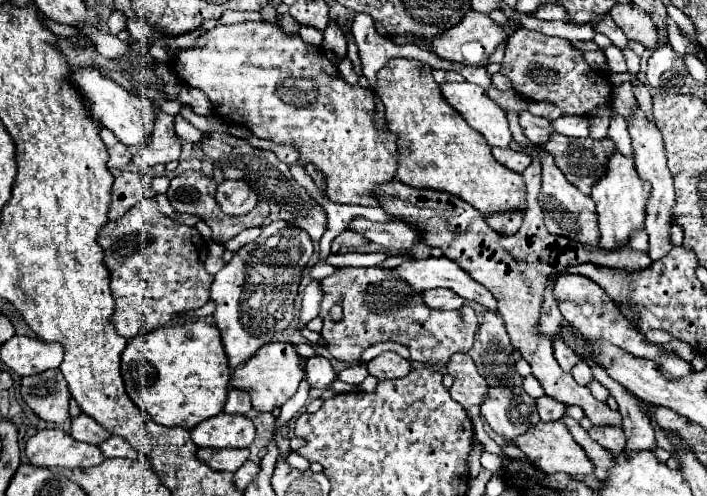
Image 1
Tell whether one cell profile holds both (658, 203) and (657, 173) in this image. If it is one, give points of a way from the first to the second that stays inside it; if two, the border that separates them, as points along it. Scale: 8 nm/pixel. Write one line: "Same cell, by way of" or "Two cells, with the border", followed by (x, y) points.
Same cell, by way of (660, 187)

